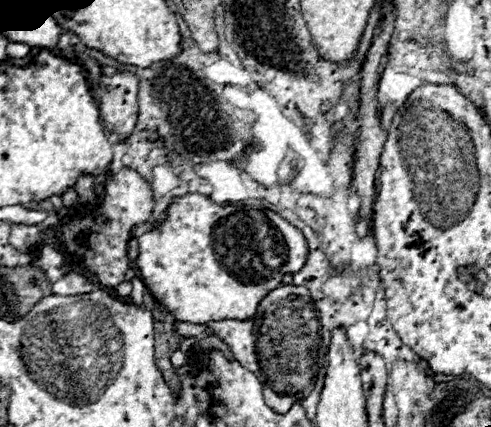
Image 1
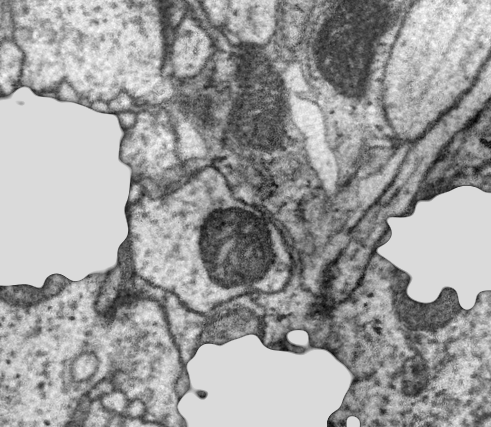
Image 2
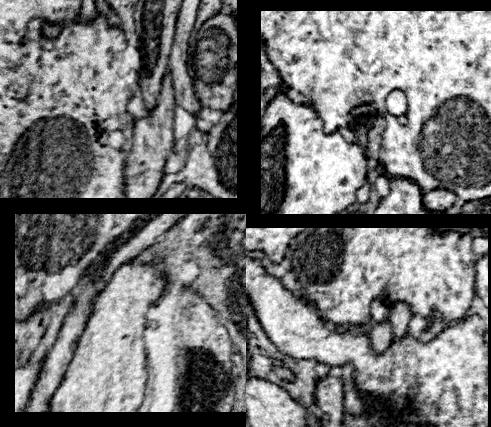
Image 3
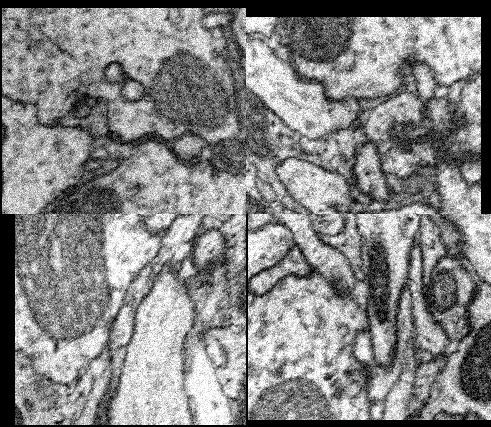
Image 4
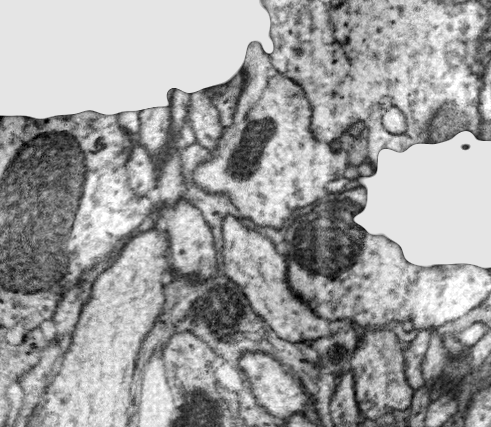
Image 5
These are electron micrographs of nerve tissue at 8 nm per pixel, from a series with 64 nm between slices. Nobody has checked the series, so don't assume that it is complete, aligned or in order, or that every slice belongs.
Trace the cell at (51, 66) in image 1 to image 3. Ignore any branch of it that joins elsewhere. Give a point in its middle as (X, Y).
(447, 383)

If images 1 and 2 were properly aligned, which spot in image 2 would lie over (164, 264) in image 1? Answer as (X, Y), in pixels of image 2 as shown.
(150, 219)

